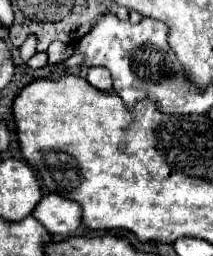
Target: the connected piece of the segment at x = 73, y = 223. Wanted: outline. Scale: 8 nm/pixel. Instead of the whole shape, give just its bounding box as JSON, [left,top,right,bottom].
[32,194,80,234]

